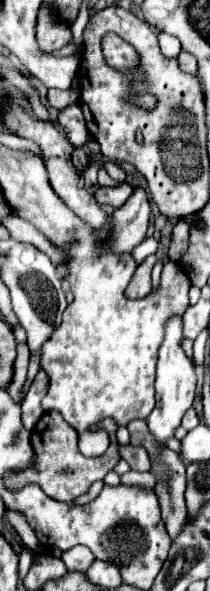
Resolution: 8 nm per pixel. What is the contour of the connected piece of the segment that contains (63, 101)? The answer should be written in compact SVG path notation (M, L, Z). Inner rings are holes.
M48 90L48 95L46 96L48 104L56 110L60 108L66 108L68 104L76 102L78 100L78 94L74 90Z

